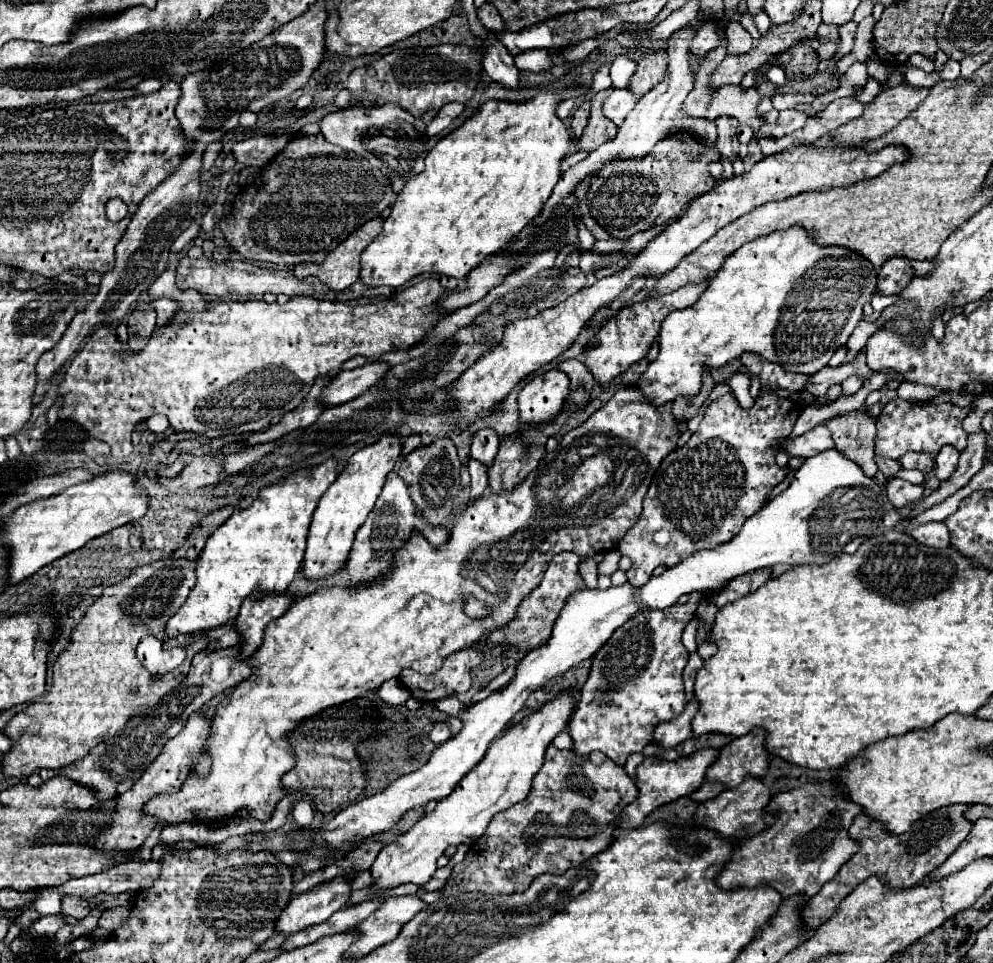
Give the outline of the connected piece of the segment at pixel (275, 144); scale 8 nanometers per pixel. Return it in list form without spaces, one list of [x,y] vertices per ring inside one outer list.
[[[255,136],[243,142],[235,142],[231,146],[233,156],[243,162],[245,166],[265,166],[271,158],[275,158],[275,154],[279,150],[283,150],[285,142],[289,138],[287,136]]]

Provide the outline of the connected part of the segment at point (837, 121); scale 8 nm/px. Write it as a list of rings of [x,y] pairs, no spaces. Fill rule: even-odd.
[[[841,98],[833,100],[819,116],[813,116],[807,120],[807,124],[801,130],[795,130],[793,134],[787,134],[783,138],[771,140],[771,138],[761,138],[759,144],[763,146],[763,152],[767,156],[771,154],[781,154],[787,152],[791,146],[797,144],[811,144],[817,138],[833,132],[835,128],[847,124],[853,118],[859,118],[865,110],[865,104],[857,102],[855,98]]]

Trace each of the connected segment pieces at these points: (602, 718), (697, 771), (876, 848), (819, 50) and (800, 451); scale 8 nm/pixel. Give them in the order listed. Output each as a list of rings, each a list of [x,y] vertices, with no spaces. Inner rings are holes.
[[[691,594],[687,604],[675,604],[667,610],[643,610],[627,626],[615,630],[611,642],[595,654],[589,680],[569,724],[577,754],[599,750],[619,766],[625,766],[629,754],[643,752],[651,730],[659,722],[667,722],[683,712],[685,692],[681,674],[689,652],[681,644],[681,634],[703,598],[701,594]]]
[[[701,750],[699,754],[691,754],[691,758],[679,758],[675,762],[665,762],[659,758],[645,758],[643,764],[637,766],[637,788],[639,788],[639,796],[635,800],[635,808],[633,812],[623,812],[621,820],[619,820],[619,828],[639,828],[645,820],[645,816],[649,816],[655,808],[675,802],[681,796],[687,796],[691,792],[695,792],[703,780],[705,780],[705,770],[715,762],[717,758],[717,750]]]
[[[963,804],[939,808],[923,816],[921,820],[917,820],[915,826],[907,834],[901,834],[901,836],[887,834],[883,826],[879,826],[879,822],[859,814],[849,828],[849,834],[859,844],[859,850],[841,866],[839,874],[831,882],[827,882],[827,886],[823,886],[823,890],[815,894],[811,902],[807,902],[807,906],[803,908],[805,926],[809,930],[815,930],[819,924],[823,924],[837,910],[839,902],[873,874],[885,886],[895,888],[895,890],[907,890],[909,886],[923,882],[935,868],[941,866],[941,862],[947,860],[947,856],[951,856],[957,850],[957,846],[971,832],[971,822],[965,822],[963,810],[967,810],[967,806]]]
[[[817,42],[817,44],[813,44],[815,54],[817,54],[819,60],[829,60],[835,54],[837,46],[839,46],[837,42]]]
[[[819,424],[815,426],[813,430],[805,432],[803,436],[799,438],[785,438],[781,440],[781,444],[777,446],[777,450],[785,450],[791,458],[797,456],[797,458],[811,458],[819,452],[825,452],[825,450],[831,450],[835,444],[833,444],[833,438],[831,438],[831,432]]]

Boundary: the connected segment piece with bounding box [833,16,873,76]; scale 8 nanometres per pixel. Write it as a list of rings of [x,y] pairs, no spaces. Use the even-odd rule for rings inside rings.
[[[867,16],[865,20],[861,20],[861,22],[857,24],[855,46],[853,46],[853,50],[851,50],[847,56],[843,56],[843,58],[837,62],[833,74],[835,74],[835,76],[845,74],[851,64],[855,64],[855,62],[865,62],[869,54],[873,54],[873,16]]]

